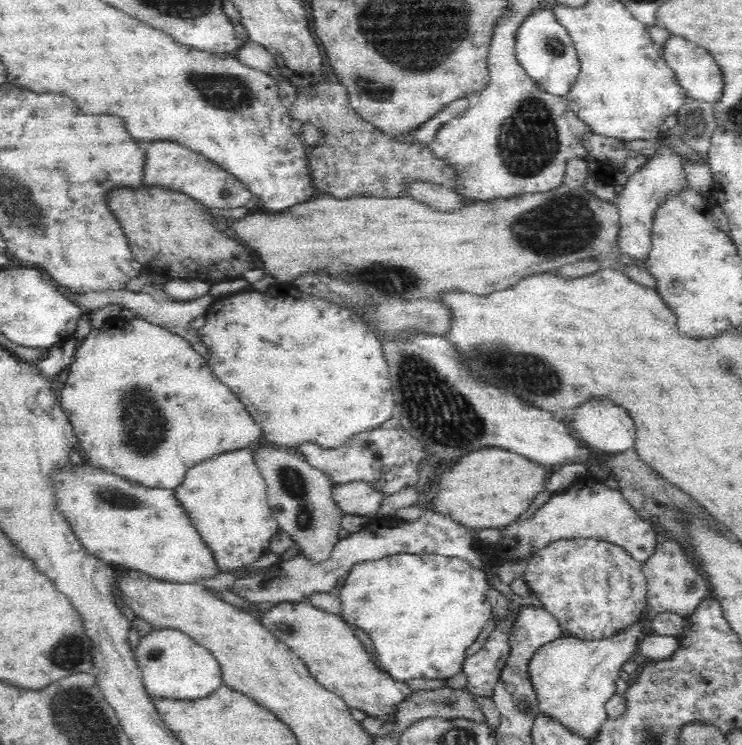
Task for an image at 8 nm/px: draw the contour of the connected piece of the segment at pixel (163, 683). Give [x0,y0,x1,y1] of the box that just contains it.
[135,629,223,701]

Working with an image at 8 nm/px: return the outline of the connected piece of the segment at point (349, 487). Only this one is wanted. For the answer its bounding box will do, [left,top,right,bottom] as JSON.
[333,481,385,518]

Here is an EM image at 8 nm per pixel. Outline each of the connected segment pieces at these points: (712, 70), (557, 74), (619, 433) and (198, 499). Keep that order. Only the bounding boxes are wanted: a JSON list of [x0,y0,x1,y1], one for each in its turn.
[[662,34,724,103],[515,4,581,98],[573,398,636,455],[175,448,280,573]]

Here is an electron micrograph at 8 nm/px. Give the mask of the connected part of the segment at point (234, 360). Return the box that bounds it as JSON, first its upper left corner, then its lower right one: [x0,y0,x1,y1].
[199,282,392,449]

